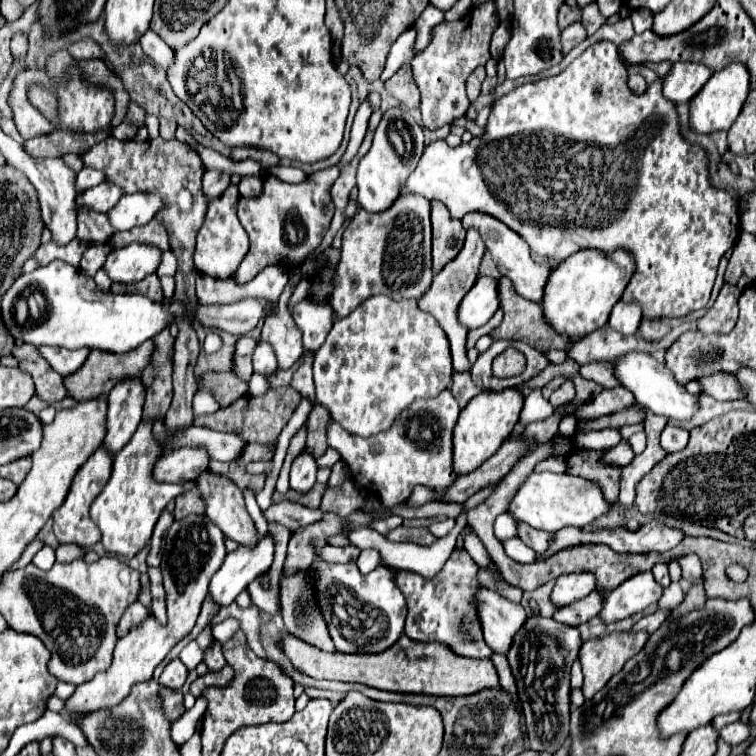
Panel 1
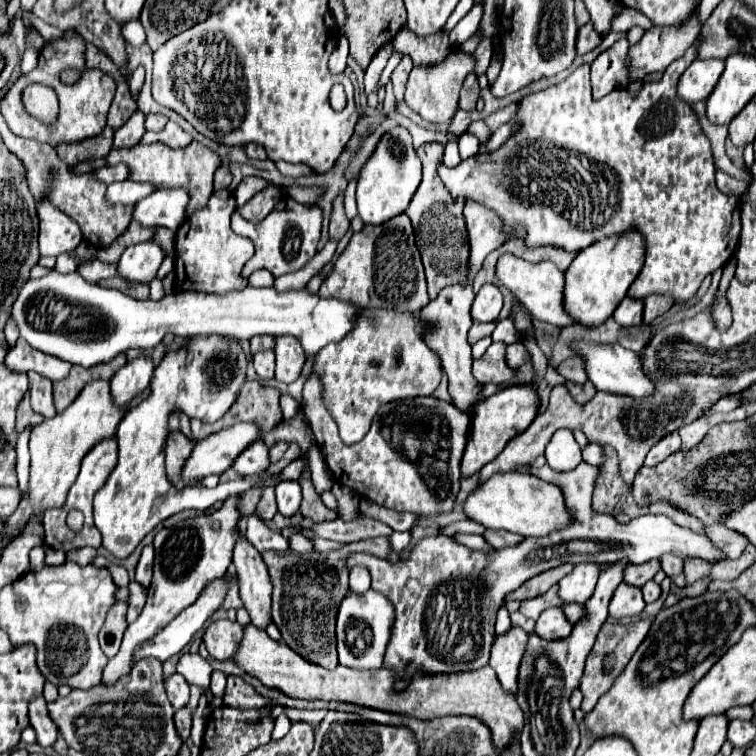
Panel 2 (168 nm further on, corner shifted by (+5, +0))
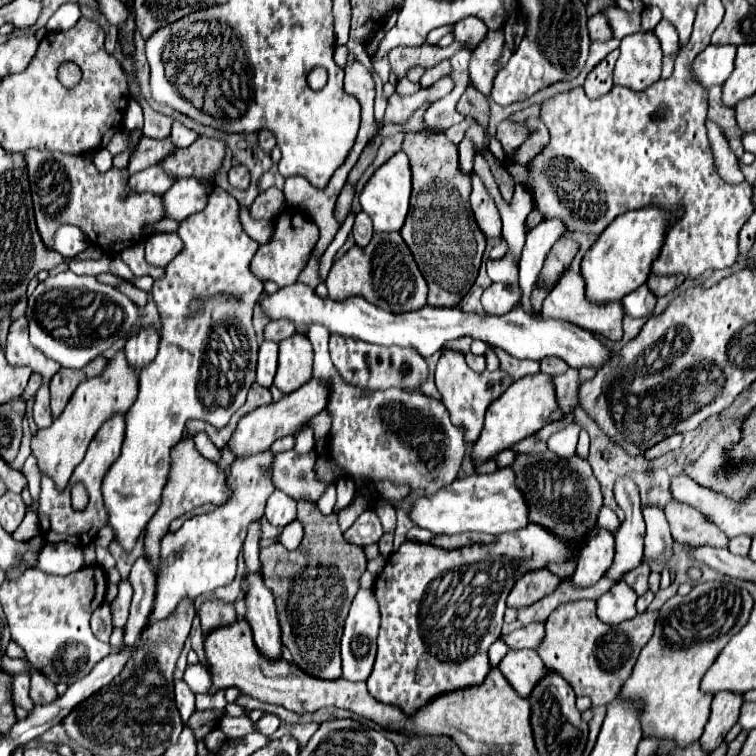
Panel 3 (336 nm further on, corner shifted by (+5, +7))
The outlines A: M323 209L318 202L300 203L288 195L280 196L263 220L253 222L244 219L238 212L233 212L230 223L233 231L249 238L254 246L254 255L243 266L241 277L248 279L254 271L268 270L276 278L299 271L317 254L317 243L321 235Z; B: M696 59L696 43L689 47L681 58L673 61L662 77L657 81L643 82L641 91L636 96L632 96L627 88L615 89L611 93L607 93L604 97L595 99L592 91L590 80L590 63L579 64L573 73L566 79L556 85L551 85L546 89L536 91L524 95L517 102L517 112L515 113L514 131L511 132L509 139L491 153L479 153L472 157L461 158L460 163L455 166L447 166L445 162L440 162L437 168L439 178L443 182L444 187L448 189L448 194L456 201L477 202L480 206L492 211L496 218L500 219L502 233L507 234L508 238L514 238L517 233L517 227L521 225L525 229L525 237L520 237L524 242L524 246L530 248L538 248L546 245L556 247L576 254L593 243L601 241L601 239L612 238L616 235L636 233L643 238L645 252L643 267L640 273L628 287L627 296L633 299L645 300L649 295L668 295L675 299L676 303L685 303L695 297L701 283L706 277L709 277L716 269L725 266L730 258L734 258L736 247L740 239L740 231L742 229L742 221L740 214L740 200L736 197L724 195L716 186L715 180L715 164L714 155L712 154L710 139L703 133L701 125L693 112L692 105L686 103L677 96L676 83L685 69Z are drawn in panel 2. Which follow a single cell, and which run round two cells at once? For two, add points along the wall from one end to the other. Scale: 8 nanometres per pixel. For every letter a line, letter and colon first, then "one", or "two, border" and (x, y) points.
A: one
B: one

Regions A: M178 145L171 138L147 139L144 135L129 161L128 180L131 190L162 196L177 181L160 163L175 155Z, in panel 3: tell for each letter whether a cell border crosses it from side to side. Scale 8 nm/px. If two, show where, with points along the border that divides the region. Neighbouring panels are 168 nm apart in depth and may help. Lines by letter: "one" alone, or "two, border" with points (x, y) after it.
A: two, border (159, 165), (147, 166), (130, 175)

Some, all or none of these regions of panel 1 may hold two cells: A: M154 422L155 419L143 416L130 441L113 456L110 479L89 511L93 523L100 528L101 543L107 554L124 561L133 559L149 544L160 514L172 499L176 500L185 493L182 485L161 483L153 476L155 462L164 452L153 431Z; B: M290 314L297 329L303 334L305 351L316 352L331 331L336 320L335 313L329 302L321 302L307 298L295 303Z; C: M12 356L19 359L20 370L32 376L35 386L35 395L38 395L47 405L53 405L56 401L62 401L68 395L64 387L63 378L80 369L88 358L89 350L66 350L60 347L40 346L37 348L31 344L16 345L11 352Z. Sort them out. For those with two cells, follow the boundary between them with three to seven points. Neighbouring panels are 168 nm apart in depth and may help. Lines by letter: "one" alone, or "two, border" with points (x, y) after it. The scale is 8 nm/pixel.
A: one
B: one
C: two, border (37, 348), (38, 353), (62, 378)

